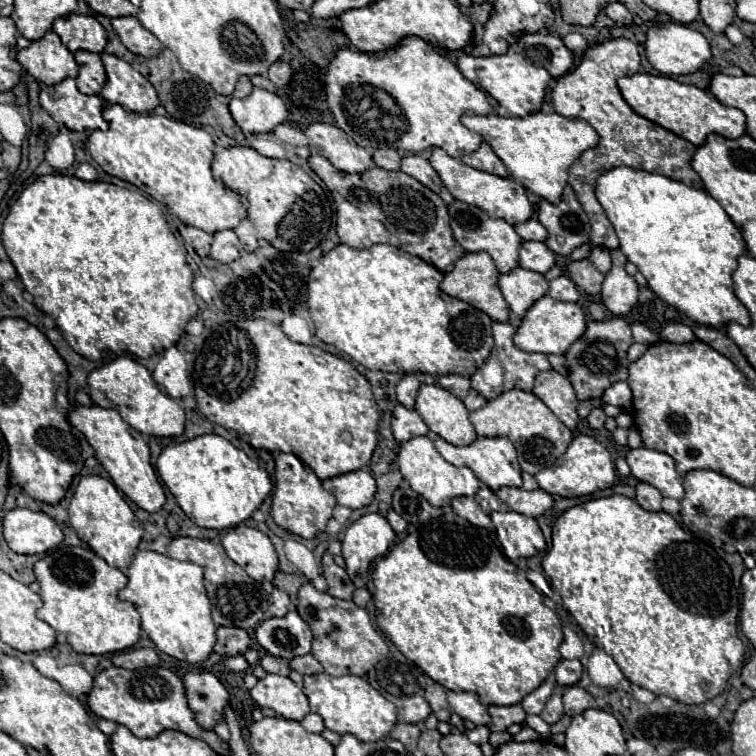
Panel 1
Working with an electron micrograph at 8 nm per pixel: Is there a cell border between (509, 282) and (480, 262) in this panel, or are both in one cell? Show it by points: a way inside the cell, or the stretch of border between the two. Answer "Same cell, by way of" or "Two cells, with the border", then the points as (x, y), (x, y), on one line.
Two cells, with the border (500, 274), (498, 278), (498, 284), (501, 288), (501, 293), (503, 293), (505, 301), (507, 301), (507, 305), (509, 305), (509, 309), (512, 315)

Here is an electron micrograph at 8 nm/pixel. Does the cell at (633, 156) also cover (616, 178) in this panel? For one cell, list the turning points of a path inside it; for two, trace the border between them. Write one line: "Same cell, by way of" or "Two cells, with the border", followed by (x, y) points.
Two cells, with the border (596, 197), (595, 185), (597, 179), (603, 173), (615, 167), (634, 167), (635, 169), (644, 169), (649, 171), (649, 173), (656, 173)

